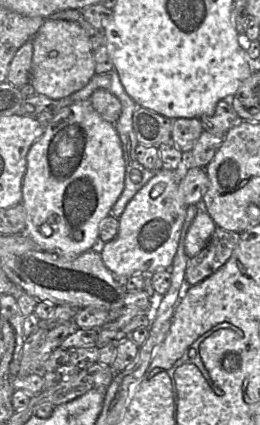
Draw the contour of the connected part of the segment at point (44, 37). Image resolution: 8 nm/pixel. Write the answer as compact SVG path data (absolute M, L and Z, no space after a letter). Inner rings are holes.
M45 18L32 38L33 56L30 83L37 94L58 100L84 88L95 72L94 52L77 22Z

